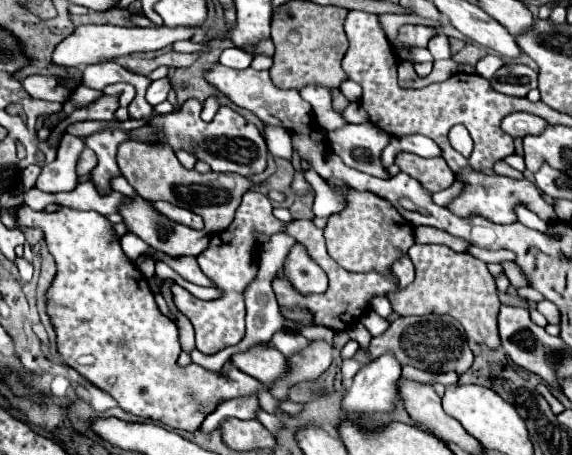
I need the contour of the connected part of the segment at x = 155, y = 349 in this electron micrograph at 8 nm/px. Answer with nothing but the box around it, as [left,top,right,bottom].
[17,205,263,431]

